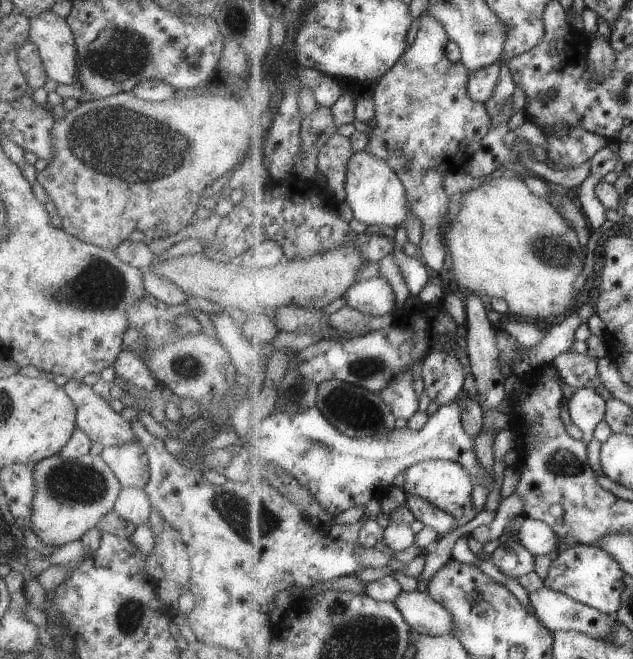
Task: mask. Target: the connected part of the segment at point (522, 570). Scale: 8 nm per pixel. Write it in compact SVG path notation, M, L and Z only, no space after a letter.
M510 538L501 544L492 558L500 571L516 579L537 571L538 557L516 539Z

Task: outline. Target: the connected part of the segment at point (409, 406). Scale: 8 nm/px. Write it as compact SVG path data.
M411 370L391 383L391 386L382 394L384 394L384 401L392 406L398 419L409 421L420 412L420 398L414 388L414 374Z

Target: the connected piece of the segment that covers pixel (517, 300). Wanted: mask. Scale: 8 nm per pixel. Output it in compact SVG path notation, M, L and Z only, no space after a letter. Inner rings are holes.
M494 175L486 178L486 182L477 190L470 190L469 196L463 205L463 210L460 212L460 217L456 221L448 222L450 230L447 234L447 242L451 247L452 254L454 256L454 272L456 280L460 287L469 289L471 292L478 293L482 296L486 296L487 299L492 297L503 298L507 301L510 307L510 312L514 316L531 318L534 320L545 319L550 320L552 316L568 316L570 312L574 312L577 307L582 304L582 293L584 289L580 291L580 288L576 286L578 284L578 278L582 276L584 268L586 268L586 257L588 256L580 238L578 238L578 232L573 228L570 221L568 221L556 206L548 199L536 196L530 186L526 184L524 177L518 178L510 175Z

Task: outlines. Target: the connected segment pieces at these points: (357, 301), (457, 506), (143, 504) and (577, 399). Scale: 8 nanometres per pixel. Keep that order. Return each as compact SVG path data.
M382 276L373 277L355 284L344 296L347 305L368 315L388 315L395 312L396 290Z
M429 459L406 471L406 479L404 488L407 493L420 496L431 504L454 514L462 525L474 520L479 514L478 508L474 506L474 498L472 498L476 482L474 482L471 473L458 462L445 459Z
M122 487L113 510L124 520L132 522L137 527L148 522L153 508L148 494L137 487Z
M594 388L580 389L569 403L573 423L585 434L587 444L594 439L594 430L606 419L609 405L602 394Z

